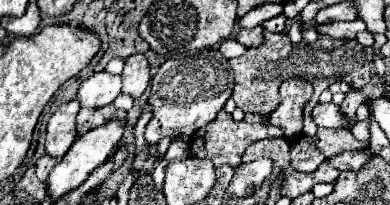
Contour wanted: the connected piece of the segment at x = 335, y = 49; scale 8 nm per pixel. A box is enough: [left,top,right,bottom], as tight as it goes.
[228,30,374,114]

